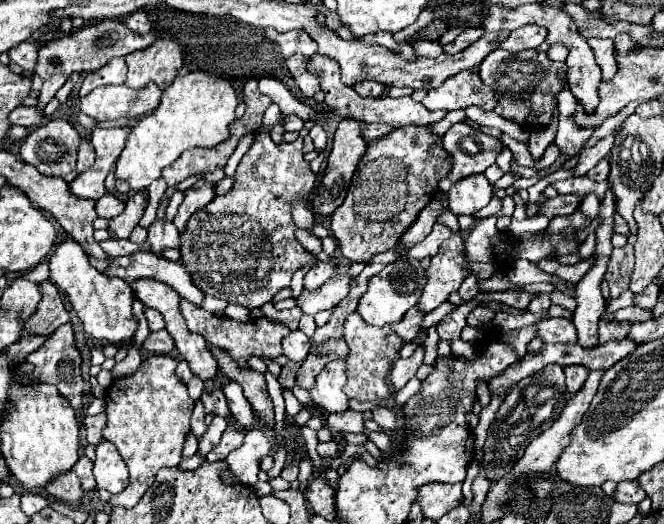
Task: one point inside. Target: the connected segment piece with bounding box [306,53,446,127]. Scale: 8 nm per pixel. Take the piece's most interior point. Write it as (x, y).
(343, 100)

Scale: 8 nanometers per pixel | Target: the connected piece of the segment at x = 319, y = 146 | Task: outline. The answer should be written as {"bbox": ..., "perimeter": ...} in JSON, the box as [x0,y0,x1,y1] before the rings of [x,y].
{"bbox":[310,125,326,151],"perimeter":[[[314,125],[312,129],[310,129],[310,137],[312,137],[312,141],[314,141],[314,149],[316,151],[324,151],[326,149],[326,131],[322,129],[322,125]]]}

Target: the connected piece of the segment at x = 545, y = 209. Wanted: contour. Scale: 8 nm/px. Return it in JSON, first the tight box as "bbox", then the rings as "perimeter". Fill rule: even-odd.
{"bbox":[538,195,584,219],"perimeter":[[[556,195],[554,199],[548,199],[546,203],[540,205],[538,215],[546,215],[548,219],[556,217],[556,215],[572,215],[578,205],[582,203],[584,197],[580,195]]]}

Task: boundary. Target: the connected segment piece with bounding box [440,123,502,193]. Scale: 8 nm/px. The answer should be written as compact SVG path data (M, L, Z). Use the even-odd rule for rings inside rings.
M456 123L444 135L444 149L454 157L452 171L440 181L440 191L446 193L456 181L484 173L486 167L494 165L502 143L478 129L472 129L468 123Z

